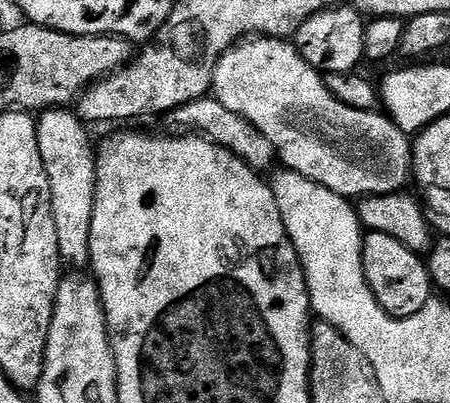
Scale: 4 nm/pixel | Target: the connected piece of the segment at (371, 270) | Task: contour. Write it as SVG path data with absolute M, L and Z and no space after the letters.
M367 232L364 235L363 269L377 302L388 316L404 320L432 303L433 285L424 257L409 250L409 246L401 246L401 242L397 242L397 238L389 238L389 234Z

